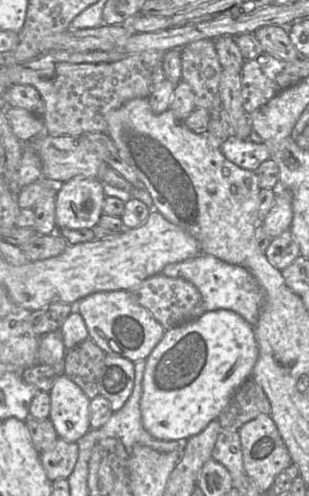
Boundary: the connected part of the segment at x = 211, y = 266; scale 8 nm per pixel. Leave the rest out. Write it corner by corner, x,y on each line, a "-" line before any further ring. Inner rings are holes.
201,253
191,259
166,265
161,274
183,278
192,283
199,290
206,311
231,310
242,316
253,327
258,323
262,292
256,278
246,268

